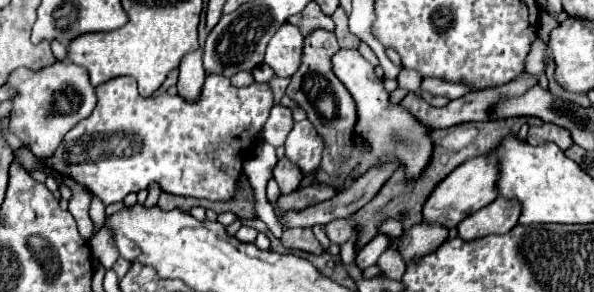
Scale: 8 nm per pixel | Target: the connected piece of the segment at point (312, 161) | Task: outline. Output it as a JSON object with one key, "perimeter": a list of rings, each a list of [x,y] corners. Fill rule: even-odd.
{"perimeter":[[[306,119],[302,123],[294,123],[284,149],[286,149],[286,157],[294,165],[298,165],[304,173],[310,173],[312,169],[316,169],[320,165],[324,139]]]}

